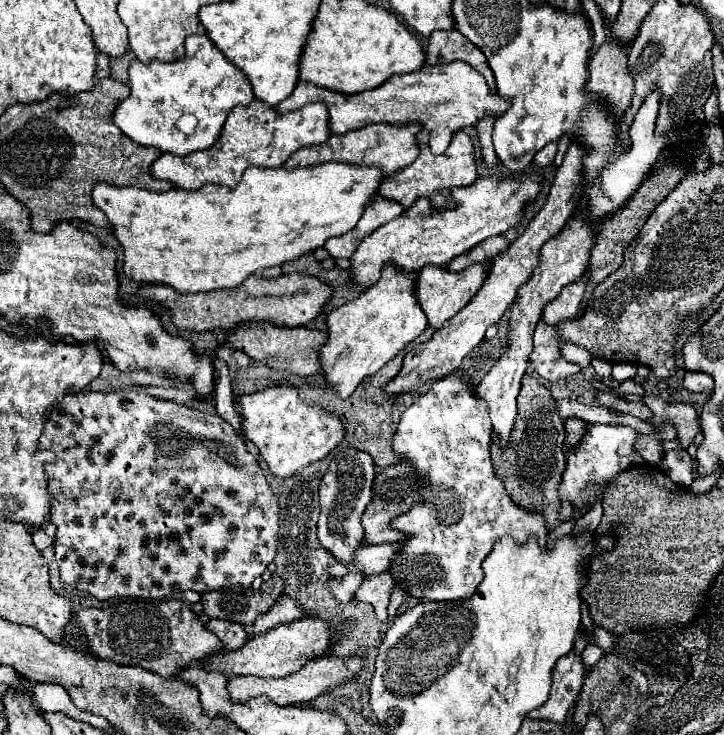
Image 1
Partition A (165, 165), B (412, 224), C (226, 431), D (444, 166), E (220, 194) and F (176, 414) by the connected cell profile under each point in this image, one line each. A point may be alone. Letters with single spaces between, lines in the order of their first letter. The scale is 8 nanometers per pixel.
A
B
C F
D
E

